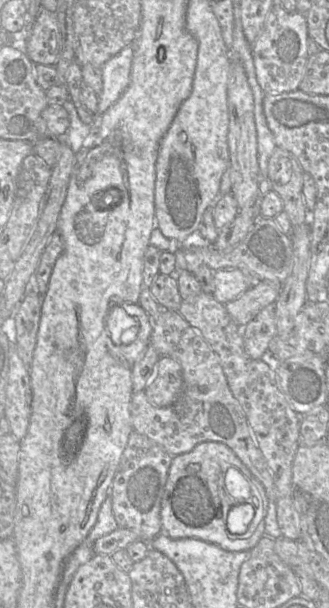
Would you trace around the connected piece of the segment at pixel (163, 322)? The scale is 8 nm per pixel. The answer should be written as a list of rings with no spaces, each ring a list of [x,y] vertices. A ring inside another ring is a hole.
[[[162,310],[153,320],[150,343],[160,356],[170,357],[180,364],[183,385],[177,399],[166,407],[153,405],[144,391],[133,392],[130,400],[133,430],[156,442],[171,456],[190,452],[201,442],[221,442],[234,452],[262,484],[267,499],[276,500],[276,488],[270,469],[253,438],[239,402],[228,386],[218,354],[176,310]]]

